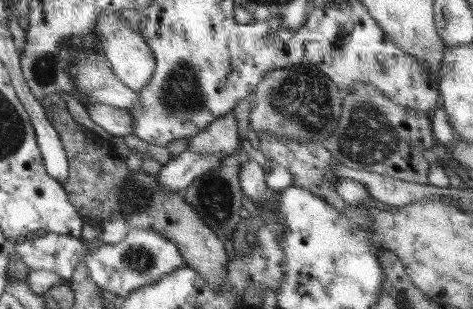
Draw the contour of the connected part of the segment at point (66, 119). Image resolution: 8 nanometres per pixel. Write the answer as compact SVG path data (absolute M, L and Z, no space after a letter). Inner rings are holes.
M59 93L43 97L40 103L67 153L68 175L62 187L81 220L91 224L95 222L103 228L111 217L128 217L127 229L152 231L175 244L184 265L195 269L208 284L214 286L214 290L218 290L227 273L228 257L224 242L183 199L183 192L165 191L157 177L142 168L129 171L111 141L107 142L71 117L65 99Z

